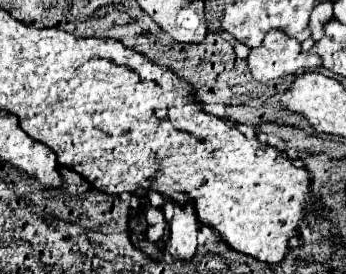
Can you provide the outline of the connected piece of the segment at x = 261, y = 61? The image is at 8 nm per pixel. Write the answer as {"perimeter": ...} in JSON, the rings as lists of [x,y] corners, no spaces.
{"perimeter":[[[270,31],[262,47],[250,51],[246,63],[254,79],[260,83],[268,83],[272,79],[304,69],[316,69],[322,65],[320,57],[304,53],[296,39],[290,39],[278,31]]]}

